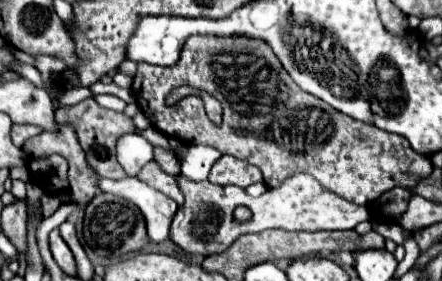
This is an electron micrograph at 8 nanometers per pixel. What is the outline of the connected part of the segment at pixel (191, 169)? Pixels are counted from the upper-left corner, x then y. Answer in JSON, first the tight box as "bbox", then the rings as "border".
{"bbox":[180,144,222,182],"border":[[[192,144],[188,150],[188,156],[182,160],[182,168],[180,174],[188,180],[194,182],[202,182],[208,178],[208,172],[214,164],[214,160],[218,160],[222,154],[212,148],[212,146],[196,146]]]}

